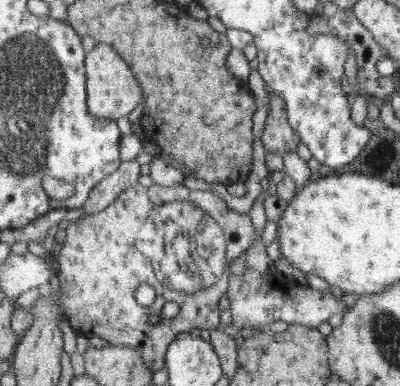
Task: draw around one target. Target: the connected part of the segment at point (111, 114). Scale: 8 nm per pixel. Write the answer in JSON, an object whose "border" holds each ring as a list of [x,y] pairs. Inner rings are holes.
{"border":[[[97,43],[87,51],[85,58],[87,70],[87,91],[89,111],[102,119],[112,122],[128,116],[142,102],[143,88],[132,70],[132,67],[120,56],[120,53],[109,44]]]}

